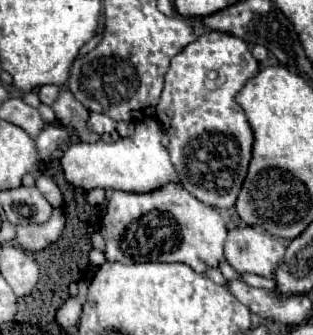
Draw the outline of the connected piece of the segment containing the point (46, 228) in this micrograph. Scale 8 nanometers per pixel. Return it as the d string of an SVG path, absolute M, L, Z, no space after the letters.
M55 209L51 219L43 225L19 225L17 227L17 245L25 251L41 251L49 243L57 241L65 227L65 215L61 209Z

